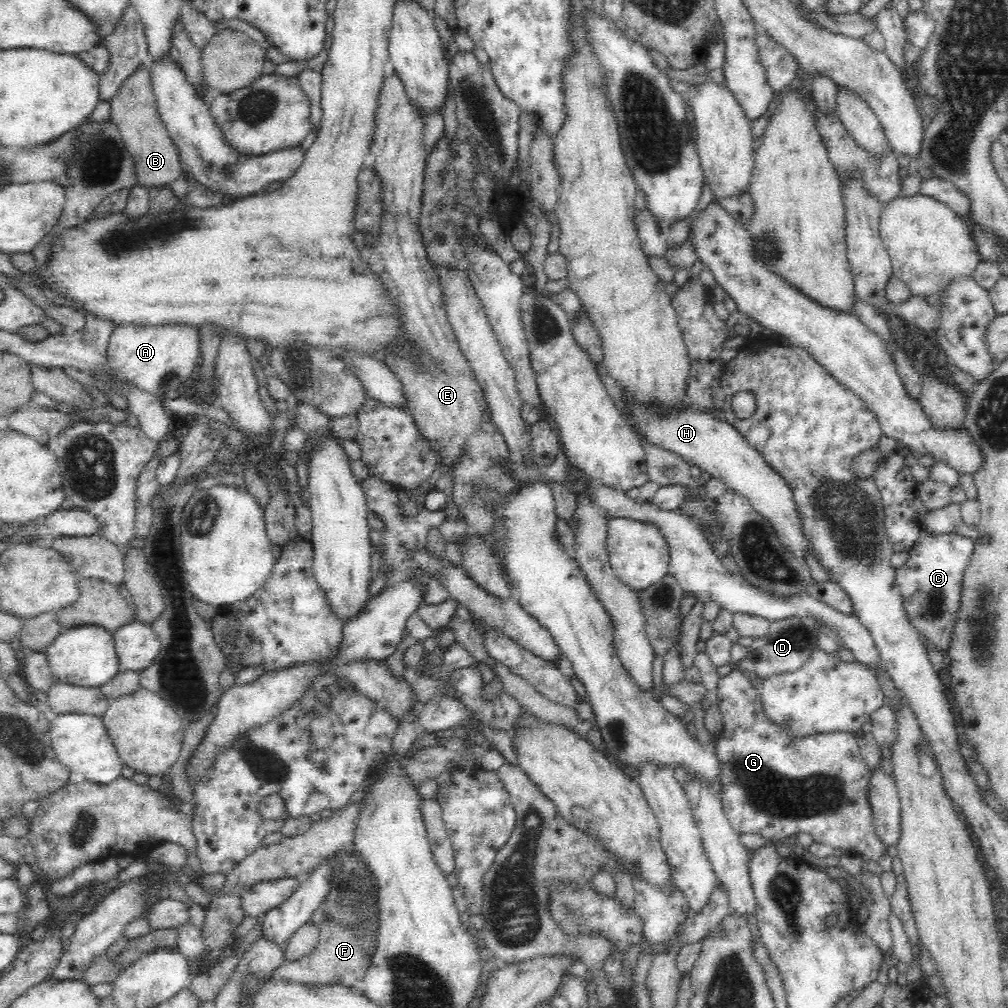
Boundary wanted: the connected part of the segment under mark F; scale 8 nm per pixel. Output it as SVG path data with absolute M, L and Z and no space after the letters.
M360 862L359 870L351 876L350 882L340 889L338 904L350 908L355 913L354 923L346 923L336 915L326 914L325 920L319 926L319 939L316 948L306 956L286 965L275 968L271 973L274 978L283 978L300 983L342 983L345 986L361 985L367 968L370 966L374 951L377 949L379 931L380 906L376 882L373 882L372 871L368 870L366 862Z

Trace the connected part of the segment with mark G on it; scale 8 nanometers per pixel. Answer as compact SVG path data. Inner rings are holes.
M741 668L733 669L728 675L719 678L718 688L716 690L716 704L720 708L720 713L722 713L722 730L714 735L713 740L716 743L716 748L713 751L715 752L715 758L719 762L720 767L719 782L722 783L721 803L727 819L731 822L731 827L738 835L748 834L750 832L750 834L760 834L765 839L780 841L791 837L792 834L800 834L804 838L806 837L809 842L823 843L832 849L841 849L842 852L854 850L856 854L860 854L863 861L877 862L880 857L888 854L888 848L880 841L880 838L875 833L875 826L872 820L872 807L870 807L870 801L868 800L868 789L870 789L873 772L866 765L866 761L859 750L858 739L853 733L831 731L828 733L812 734L802 739L790 739L786 735L786 731L780 729L780 726L776 726L766 719L759 689L752 686L746 671L743 671Z

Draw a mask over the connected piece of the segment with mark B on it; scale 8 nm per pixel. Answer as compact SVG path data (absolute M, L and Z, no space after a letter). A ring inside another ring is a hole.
M146 64L128 76L113 96L109 121L120 129L123 143L134 163L135 181L144 189L160 189L182 176L181 153L170 138L157 109L150 73Z

